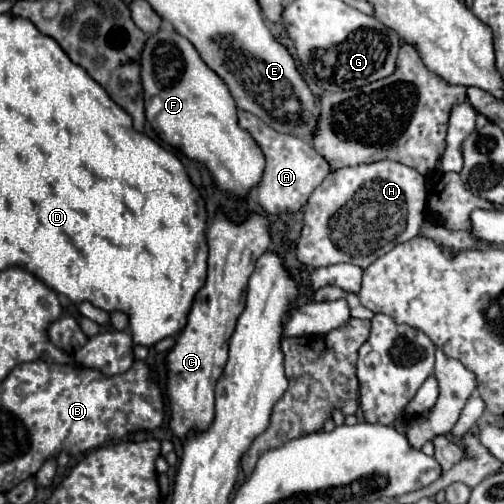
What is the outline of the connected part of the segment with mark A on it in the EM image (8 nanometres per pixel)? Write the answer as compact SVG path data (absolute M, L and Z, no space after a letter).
M238 111L238 119L240 119L240 125L252 133L252 137L258 141L258 145L262 147L262 151L266 155L266 171L264 171L262 183L256 189L260 205L270 215L298 213L306 205L312 191L330 173L328 161L320 153L316 153L316 149L308 141L298 139L294 135L278 133L272 127L268 127L262 119L258 119L256 115L252 115L248 111Z

